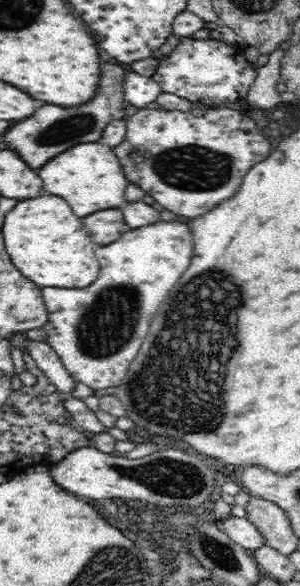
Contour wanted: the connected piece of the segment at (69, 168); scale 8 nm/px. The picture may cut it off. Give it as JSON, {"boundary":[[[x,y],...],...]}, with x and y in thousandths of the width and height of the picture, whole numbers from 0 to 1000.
{"boundary":[[[310,242],[310,246],[263,246],[210,266],[163,273],[143,287],[130,287],[130,300],[143,304],[150,328],[177,334],[217,338],[257,369],[297,369],[323,358],[400,355],[417,346],[417,321],[430,307],[403,283],[397,268],[363,249]]]}

